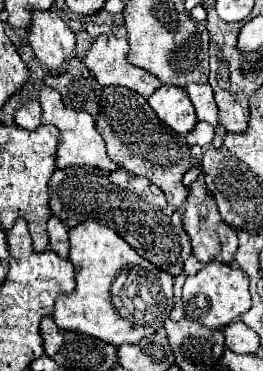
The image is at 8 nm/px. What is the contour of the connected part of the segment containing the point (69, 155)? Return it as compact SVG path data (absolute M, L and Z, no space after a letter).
M42 84L42 90L40 90L40 104L44 110L42 124L54 124L62 134L60 144L58 144L58 152L56 152L56 166L58 168L68 168L68 166L96 166L102 170L116 170L118 168L118 164L112 162L106 154L104 140L96 130L94 116L88 116L88 112L66 108L60 92L56 92L54 88L48 88L46 84Z

